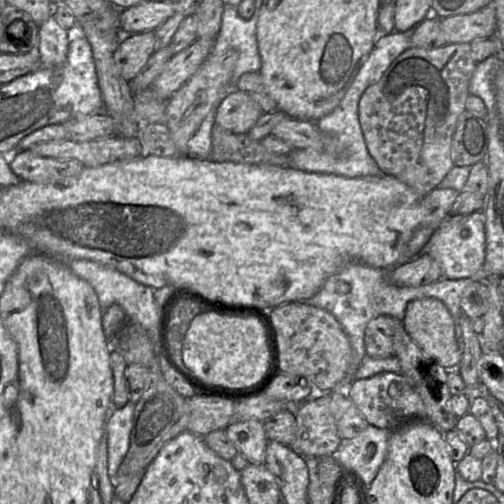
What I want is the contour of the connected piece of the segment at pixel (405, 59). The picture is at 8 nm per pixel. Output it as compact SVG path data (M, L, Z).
M470 43L445 44L443 46L430 49L409 47L395 58L377 82L370 85L363 92L358 105L359 123L367 149L384 174L388 174L399 179L421 195L426 195L438 187L446 174L452 169L452 167L454 167L454 163L451 158L452 138L457 126L458 118L466 110L466 99L470 94L468 87L476 64L477 62L472 57Z

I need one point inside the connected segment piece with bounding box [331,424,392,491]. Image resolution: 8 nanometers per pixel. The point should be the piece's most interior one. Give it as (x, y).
(361, 457)

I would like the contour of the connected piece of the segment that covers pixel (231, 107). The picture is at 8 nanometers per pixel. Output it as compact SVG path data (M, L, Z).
M234 89L217 106L215 123L233 133L248 133L262 114L248 93Z

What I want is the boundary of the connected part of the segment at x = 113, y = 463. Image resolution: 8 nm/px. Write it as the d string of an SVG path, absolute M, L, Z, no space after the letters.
M129 400L125 406L117 408L106 422L106 432L108 434L108 474L111 479L116 477L119 466L130 447L130 433L135 405L136 403Z

